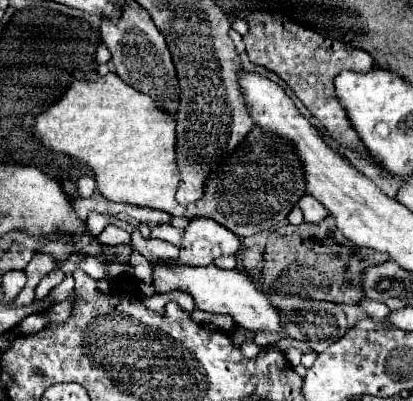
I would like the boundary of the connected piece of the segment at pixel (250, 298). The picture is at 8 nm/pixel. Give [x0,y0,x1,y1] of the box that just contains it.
[152,261,284,335]

